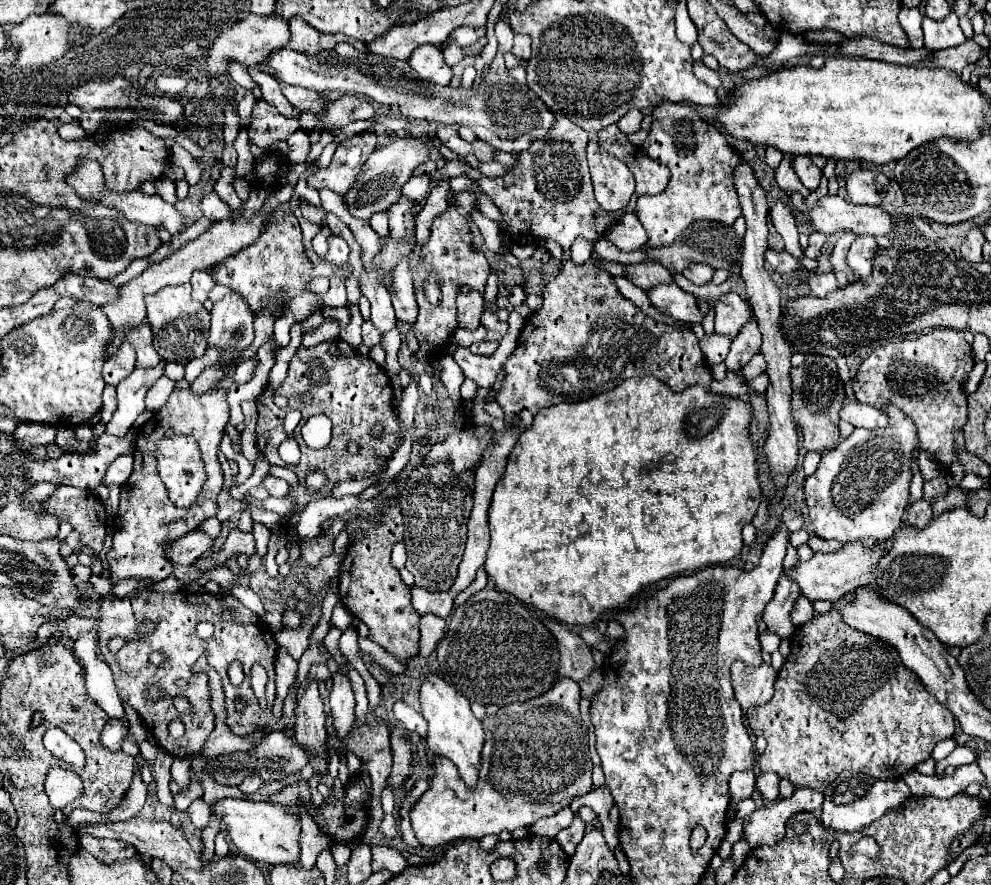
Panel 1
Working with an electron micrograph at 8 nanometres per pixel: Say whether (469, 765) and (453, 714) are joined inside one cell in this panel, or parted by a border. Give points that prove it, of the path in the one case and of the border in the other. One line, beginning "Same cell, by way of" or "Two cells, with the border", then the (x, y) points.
Same cell, by way of (457, 748)

